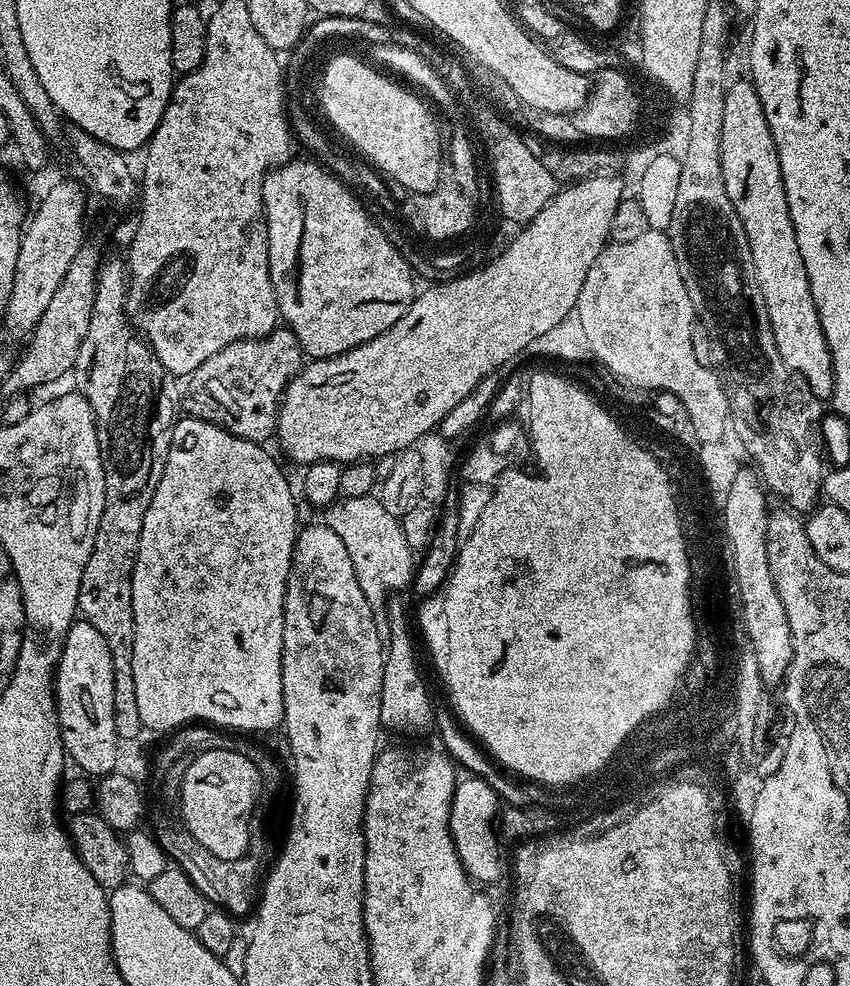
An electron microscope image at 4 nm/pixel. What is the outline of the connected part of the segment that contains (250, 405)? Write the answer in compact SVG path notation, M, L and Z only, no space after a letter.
M278 326L269 336L256 340L230 342L230 346L222 346L218 354L210 354L210 358L187 377L187 415L216 424L243 440L264 444L273 439L284 390L301 367L300 343L287 326Z

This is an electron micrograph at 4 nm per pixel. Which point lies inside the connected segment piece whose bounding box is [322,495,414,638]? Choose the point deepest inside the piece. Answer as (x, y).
(382, 558)

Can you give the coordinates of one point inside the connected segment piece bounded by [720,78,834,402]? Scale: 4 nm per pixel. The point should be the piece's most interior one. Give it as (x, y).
(751, 172)

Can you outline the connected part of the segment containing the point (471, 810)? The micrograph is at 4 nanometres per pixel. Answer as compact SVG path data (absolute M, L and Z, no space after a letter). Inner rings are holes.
M468 774L468 777L457 779L456 789L454 790L454 798L452 799L452 814L450 822L452 827L452 841L456 847L458 858L462 862L462 866L466 870L466 874L471 876L477 885L492 884L504 872L504 864L500 861L501 841L498 839L498 813L502 808L501 797L497 793L497 789L491 784L488 785L487 779L481 778L479 775Z

